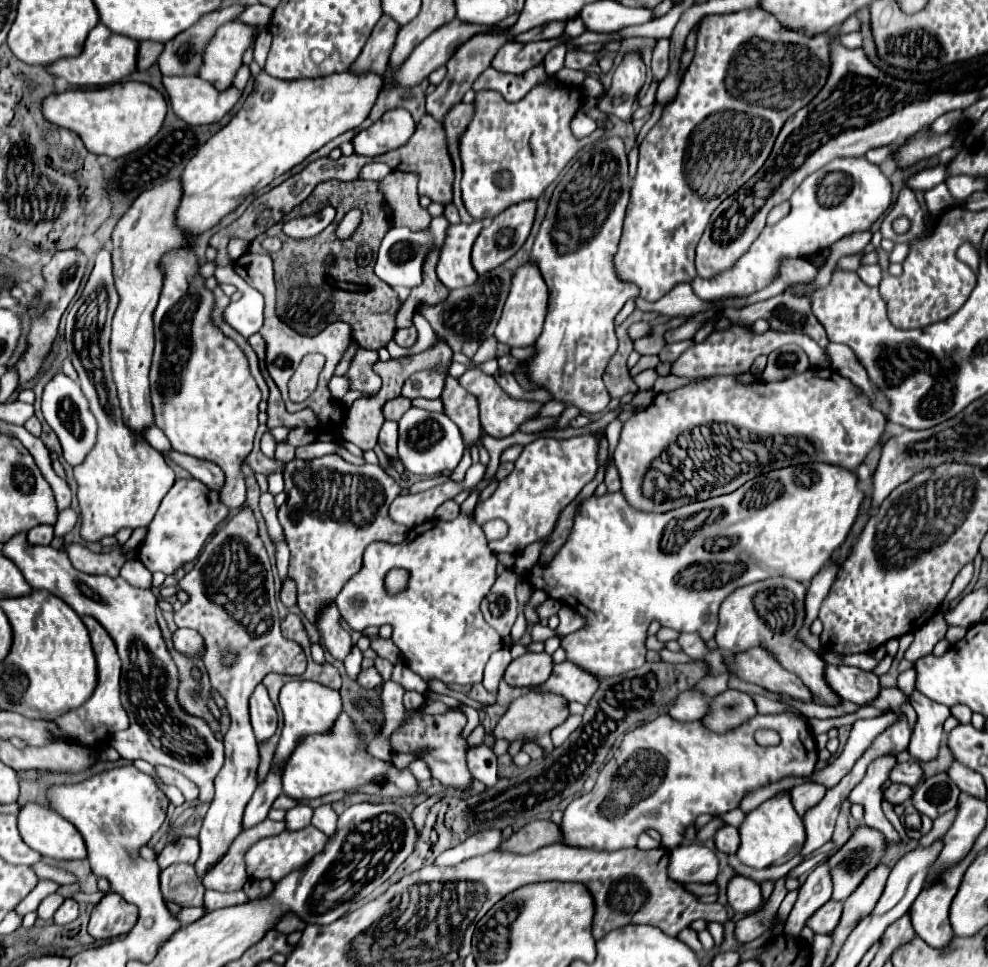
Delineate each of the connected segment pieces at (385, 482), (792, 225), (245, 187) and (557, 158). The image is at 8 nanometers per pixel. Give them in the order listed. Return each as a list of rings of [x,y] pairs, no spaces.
[[[326,455],[320,459],[292,459],[284,467],[288,501],[280,507],[278,519],[284,527],[284,535],[290,547],[290,577],[298,587],[298,607],[310,623],[318,621],[320,611],[336,601],[338,591],[354,577],[362,567],[364,549],[374,541],[402,543],[406,539],[406,527],[394,523],[388,515],[390,503],[398,497],[400,485],[380,465],[352,465],[338,455]]]
[[[864,157],[834,159],[804,179],[790,197],[790,203],[792,211],[776,225],[766,227],[752,243],[748,253],[730,271],[724,271],[714,279],[696,277],[692,281],[694,295],[704,301],[712,301],[734,295],[746,297],[764,289],[780,271],[778,267],[782,257],[806,257],[834,245],[846,235],[868,231],[892,205],[892,185],[882,169]]]
[[[260,71],[254,77],[254,91],[248,95],[242,109],[230,119],[226,127],[222,127],[200,147],[200,151],[194,155],[194,159],[190,159],[190,163],[182,171],[184,197],[178,209],[178,223],[190,231],[190,237],[214,227],[224,215],[234,211],[248,195],[266,187],[274,177],[290,171],[294,165],[302,163],[308,155],[312,155],[338,135],[356,129],[370,115],[370,109],[374,107],[376,97],[382,91],[382,85],[384,77],[370,71],[344,71],[332,73],[328,77],[296,81],[282,81]]]
[[[552,77],[552,83],[550,83],[550,85],[536,85],[536,87],[534,87],[524,99],[520,99],[518,103],[506,103],[504,97],[502,97],[498,91],[478,91],[476,97],[474,97],[474,115],[472,115],[472,121],[468,123],[468,127],[466,127],[466,131],[462,133],[462,139],[460,139],[462,199],[464,199],[464,205],[466,205],[466,211],[468,211],[474,219],[482,221],[482,219],[486,219],[486,217],[496,217],[498,213],[502,213],[506,207],[510,207],[510,205],[514,205],[514,203],[520,203],[520,201],[526,201],[526,199],[538,199],[538,197],[544,193],[544,189],[560,175],[560,171],[564,169],[564,165],[566,165],[584,145],[590,145],[590,143],[598,141],[598,139],[602,137],[602,133],[604,133],[604,129],[596,129],[594,133],[590,133],[588,137],[582,137],[582,139],[576,139],[576,137],[572,135],[572,131],[570,131],[570,121],[572,121],[572,117],[576,115],[576,111],[580,109],[580,105],[582,105],[582,95],[580,95],[580,91],[576,91],[574,87],[564,87],[564,85],[560,85],[558,81],[554,81],[554,77]]]

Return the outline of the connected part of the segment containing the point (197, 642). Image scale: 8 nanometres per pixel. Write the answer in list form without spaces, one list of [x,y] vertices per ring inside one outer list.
[[[176,629],[172,633],[172,643],[174,643],[174,649],[180,651],[180,653],[198,653],[204,649],[204,641],[200,637],[198,631],[194,629]]]

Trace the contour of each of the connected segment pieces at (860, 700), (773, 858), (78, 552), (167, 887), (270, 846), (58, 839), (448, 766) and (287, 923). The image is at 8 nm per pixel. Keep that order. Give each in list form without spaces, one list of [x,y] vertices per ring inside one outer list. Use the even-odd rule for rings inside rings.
[[[826,665],[826,681],[838,697],[858,705],[870,703],[880,691],[880,681],[872,671],[848,665]]]
[[[790,795],[772,797],[754,811],[746,813],[742,825],[738,827],[740,833],[740,845],[736,851],[736,857],[754,869],[764,869],[772,865],[782,865],[790,861],[794,855],[798,855],[806,835],[804,835],[804,823],[800,815],[794,811]]]
[[[68,545],[64,547],[68,553],[74,569],[88,573],[88,575],[108,575],[108,577],[118,577],[120,567],[124,561],[130,559],[130,555],[124,555],[120,547],[114,547],[108,553],[92,553],[82,545]]]
[[[176,863],[174,867],[166,867],[160,875],[160,885],[166,901],[180,907],[202,907],[204,885],[198,879],[194,865]]]
[[[308,825],[308,827],[300,829],[300,831],[292,831],[292,833],[290,831],[284,831],[280,835],[260,839],[244,855],[246,871],[248,871],[248,875],[252,879],[272,879],[272,881],[280,881],[290,871],[306,865],[314,855],[322,853],[326,841],[328,841],[328,837],[322,831],[318,831],[316,827],[312,827],[312,825]]]
[[[28,801],[20,805],[20,813],[16,819],[18,819],[18,831],[22,841],[30,849],[42,853],[44,857],[50,857],[50,859],[84,859],[86,857],[86,845],[82,841],[82,835],[76,831],[76,827],[72,827],[70,821],[66,821],[54,809]]]
[[[412,711],[412,719],[404,727],[398,727],[394,731],[390,741],[396,753],[414,753],[418,749],[428,749],[428,753],[422,759],[428,763],[432,777],[438,779],[446,789],[466,791],[472,783],[472,775],[466,767],[466,739],[460,737],[466,724],[466,715],[458,711],[450,711],[446,715],[436,715],[436,717]]]
[[[286,915],[278,925],[275,926],[277,931],[284,931],[284,935],[290,935],[294,931],[302,931],[305,929],[307,923],[300,921],[296,915]]]

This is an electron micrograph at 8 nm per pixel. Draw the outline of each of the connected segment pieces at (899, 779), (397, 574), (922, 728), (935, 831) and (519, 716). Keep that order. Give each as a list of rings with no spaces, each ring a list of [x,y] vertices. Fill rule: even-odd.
[[[908,759],[904,763],[896,763],[892,767],[892,771],[890,771],[890,781],[916,787],[922,781],[922,769],[918,767],[916,759]]]
[[[392,569],[390,573],[388,573],[388,577],[386,577],[386,587],[388,587],[388,591],[392,593],[392,591],[400,591],[404,585],[406,585],[406,577],[408,577],[408,573],[404,571],[404,569]]]
[[[914,691],[910,695],[910,703],[918,713],[918,721],[912,731],[908,751],[920,761],[930,761],[938,753],[938,747],[944,735],[942,725],[950,717],[950,709],[942,703],[928,699],[920,691]]]
[[[957,807],[948,811],[944,815],[938,816],[937,819],[933,821],[933,827],[929,833],[924,835],[920,840],[920,844],[923,847],[927,847],[932,844],[936,839],[942,838],[948,829],[951,827],[957,813]]]
[[[530,691],[522,697],[518,697],[510,709],[504,713],[504,717],[498,721],[496,729],[494,729],[494,735],[496,739],[508,739],[508,741],[516,741],[516,739],[528,739],[528,741],[534,741],[538,743],[540,747],[544,747],[546,755],[554,749],[552,745],[552,739],[550,739],[550,731],[564,723],[566,717],[568,717],[568,701],[562,699],[560,695],[554,695],[554,693],[540,693],[540,691]]]

